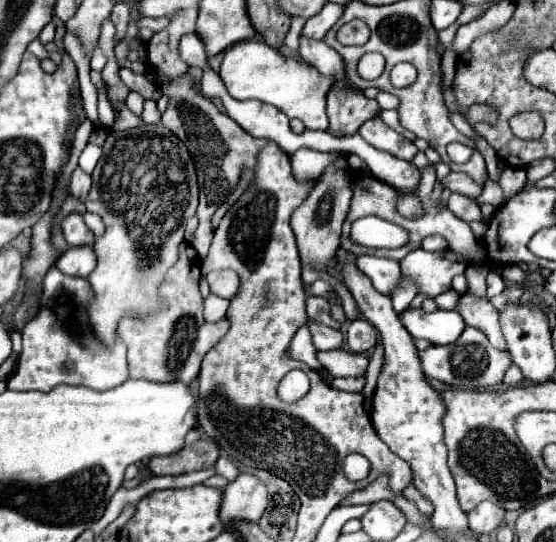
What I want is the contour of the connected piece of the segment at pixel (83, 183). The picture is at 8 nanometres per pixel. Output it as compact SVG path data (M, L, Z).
M76 168L70 178L70 194L84 204L88 200L88 192L90 192L90 176L80 168Z

